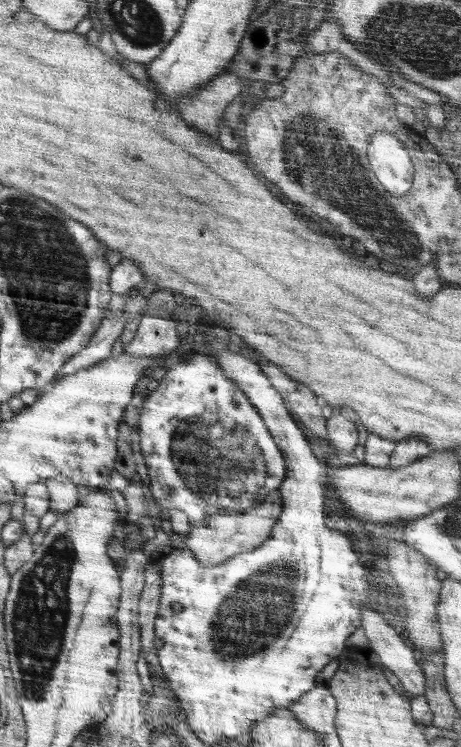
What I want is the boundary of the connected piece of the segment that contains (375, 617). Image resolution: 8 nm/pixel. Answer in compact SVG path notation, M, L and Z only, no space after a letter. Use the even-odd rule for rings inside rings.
M370 605L362 607L361 611L360 626L362 626L362 630L364 630L365 636L369 640L368 646L374 650L375 659L380 660L383 666L392 670L400 682L402 682L402 686L408 694L412 697L424 696L426 681L423 670L419 665L419 657L416 650L404 640L398 633L398 630L390 627L384 618Z

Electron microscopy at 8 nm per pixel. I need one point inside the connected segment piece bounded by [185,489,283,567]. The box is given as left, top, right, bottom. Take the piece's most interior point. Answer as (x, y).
(224, 536)

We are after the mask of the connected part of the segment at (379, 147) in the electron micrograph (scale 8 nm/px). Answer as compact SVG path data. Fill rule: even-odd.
M374 134L368 146L369 166L395 199L412 188L414 167L407 149L392 134Z

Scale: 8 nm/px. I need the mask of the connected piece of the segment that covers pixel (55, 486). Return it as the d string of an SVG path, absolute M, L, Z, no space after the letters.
M57 476L46 483L51 494L51 510L58 516L72 512L81 504L84 490L70 478Z

